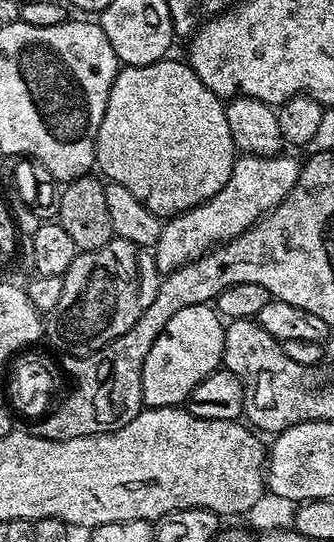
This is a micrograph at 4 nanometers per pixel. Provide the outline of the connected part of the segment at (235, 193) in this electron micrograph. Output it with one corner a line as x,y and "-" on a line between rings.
276,155
274,157
236,156
229,183
197,207
176,213
164,224
161,239
154,247
155,265
160,274
166,275
197,260
216,245
223,245
251,229
269,210
277,207
293,191
299,178
300,158

